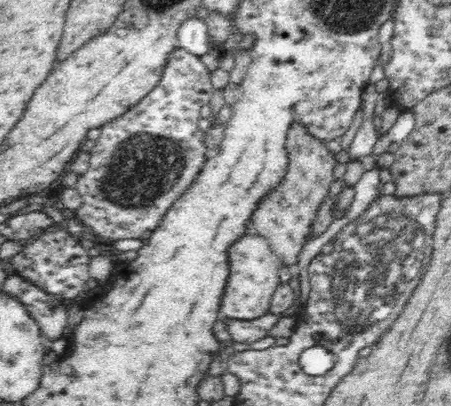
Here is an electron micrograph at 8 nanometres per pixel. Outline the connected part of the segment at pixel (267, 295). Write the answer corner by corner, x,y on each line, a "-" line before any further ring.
246,232
246,236
234,242
230,250
230,278
222,298
222,314
238,320
254,320
267,315
272,296
281,284
278,277
281,265
282,262
270,248
266,238
252,236
252,233

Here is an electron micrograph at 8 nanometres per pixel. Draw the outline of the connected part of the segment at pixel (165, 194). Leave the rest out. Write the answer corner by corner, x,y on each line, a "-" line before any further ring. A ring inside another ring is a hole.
180,48
170,54
164,68
158,85
138,104
130,106
122,116
100,126
100,135
88,154
90,166
78,177
75,189
82,195
83,203
70,214
79,219
87,230
91,230
99,241
139,239
144,236
144,232
152,232
161,224
173,202
196,180
207,161
205,132
198,122
202,106
208,104
216,91
212,85
211,72
201,57

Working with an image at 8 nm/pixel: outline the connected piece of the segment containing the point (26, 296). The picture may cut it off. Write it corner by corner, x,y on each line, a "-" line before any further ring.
8,274
2,285
1,292
12,298
17,298
38,323
45,340
58,340
66,328
66,303
54,295
38,288
25,278
16,274

